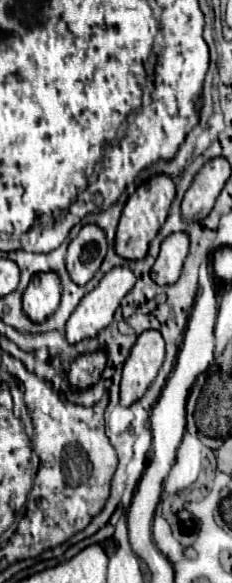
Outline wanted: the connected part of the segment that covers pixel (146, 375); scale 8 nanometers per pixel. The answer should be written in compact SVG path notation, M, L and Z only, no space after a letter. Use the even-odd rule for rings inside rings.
M159 330L141 332L129 358L123 366L121 406L131 406L139 400L155 380L165 358L165 340Z

